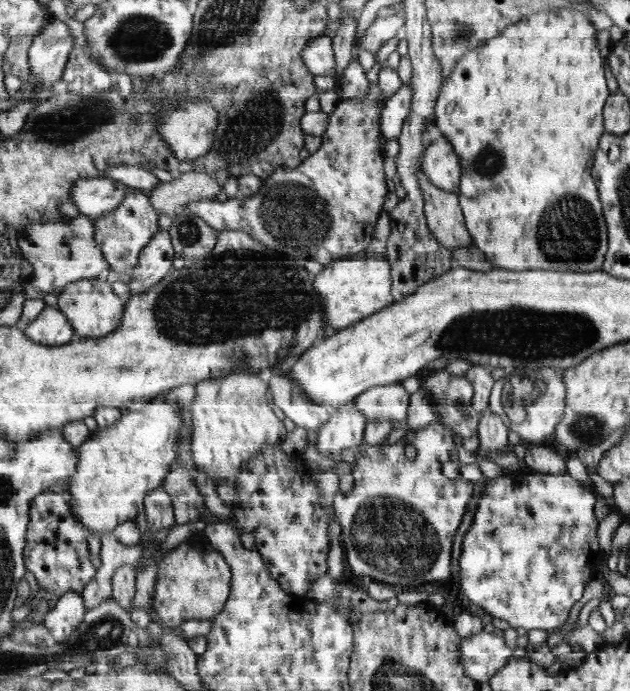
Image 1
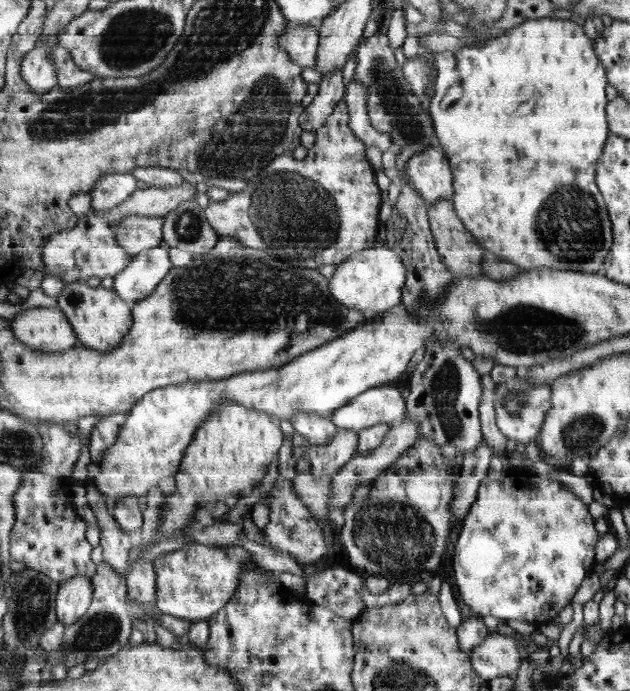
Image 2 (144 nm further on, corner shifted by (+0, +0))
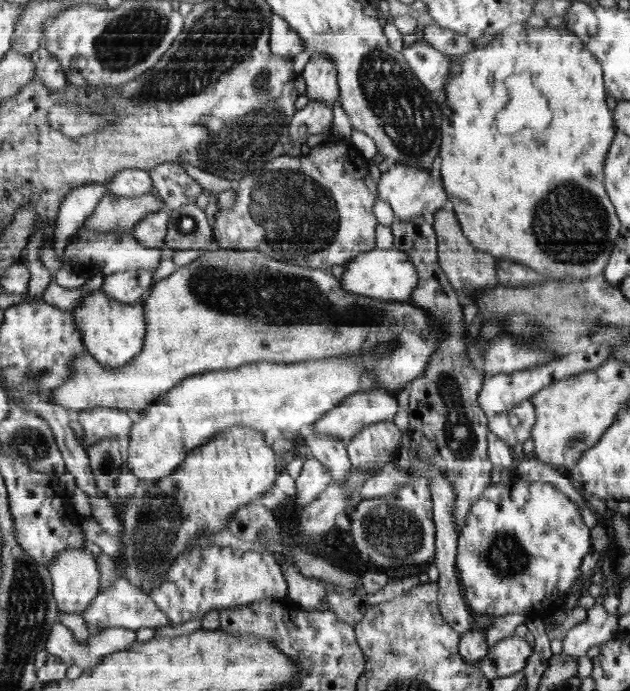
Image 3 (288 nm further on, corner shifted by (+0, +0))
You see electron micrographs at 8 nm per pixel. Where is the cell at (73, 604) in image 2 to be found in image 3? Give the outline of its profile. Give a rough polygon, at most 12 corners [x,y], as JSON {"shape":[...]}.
{"shape":[[89,550],[63,552],[51,576],[61,614],[99,598],[103,572]]}

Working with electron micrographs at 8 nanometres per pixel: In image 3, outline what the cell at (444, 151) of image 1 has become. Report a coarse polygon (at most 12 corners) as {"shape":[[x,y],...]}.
{"shape":[[391,164],[379,200],[399,220],[439,212],[443,176],[427,166]]}

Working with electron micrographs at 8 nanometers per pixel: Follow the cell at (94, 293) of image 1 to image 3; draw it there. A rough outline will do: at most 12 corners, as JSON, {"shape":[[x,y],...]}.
{"shape":[[89,290],[75,322],[85,348],[119,368],[143,354],[145,302]]}

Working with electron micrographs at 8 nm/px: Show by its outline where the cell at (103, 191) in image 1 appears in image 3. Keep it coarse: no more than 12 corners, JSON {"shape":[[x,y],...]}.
{"shape":[[123,170],[109,196],[139,198],[155,188],[149,170]]}

